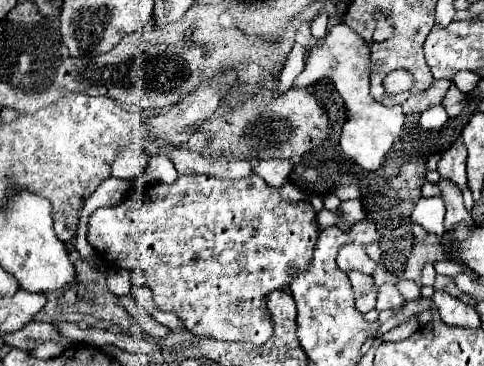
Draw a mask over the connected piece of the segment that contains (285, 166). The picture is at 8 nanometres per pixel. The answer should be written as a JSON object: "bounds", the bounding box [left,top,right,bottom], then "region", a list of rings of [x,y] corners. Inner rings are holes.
{"bounds":[254,160,292,186],"region":[[[260,160],[254,166],[254,172],[264,178],[264,182],[268,186],[282,186],[284,182],[288,182],[288,176],[292,172],[292,164],[290,160]]]}

